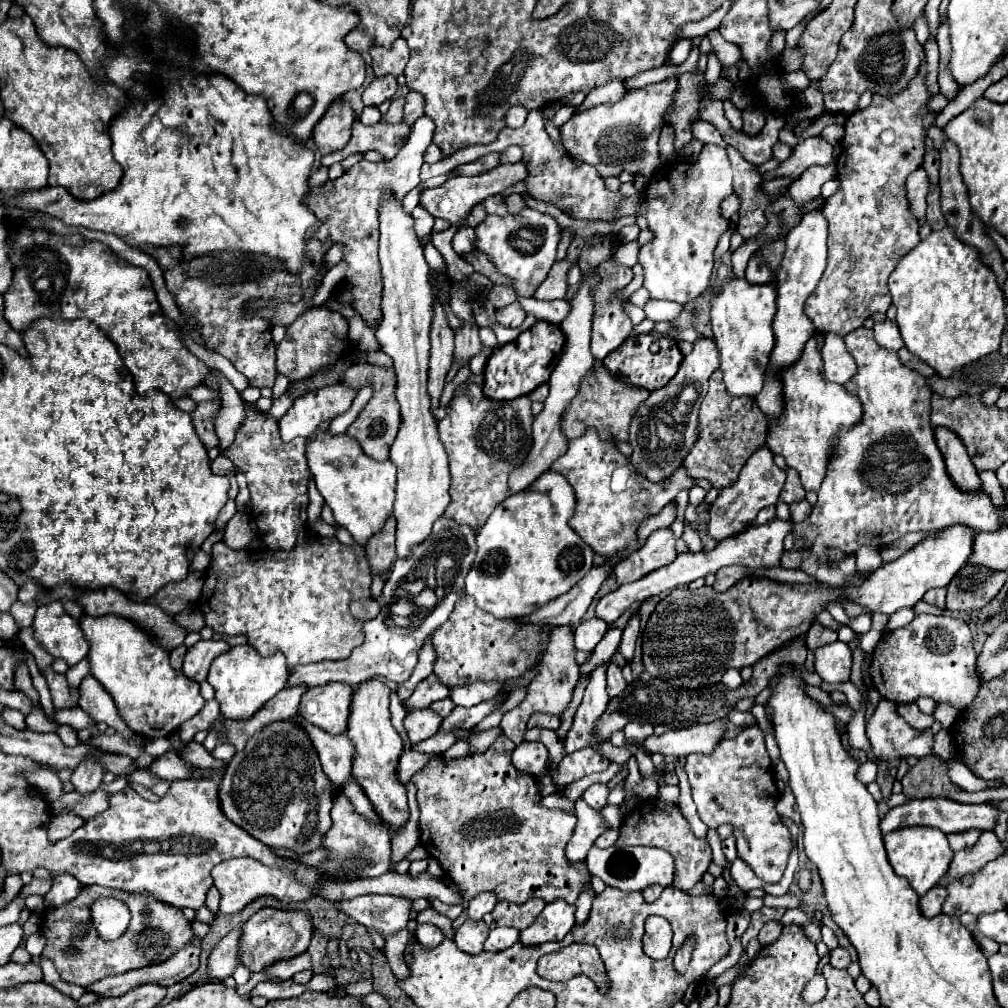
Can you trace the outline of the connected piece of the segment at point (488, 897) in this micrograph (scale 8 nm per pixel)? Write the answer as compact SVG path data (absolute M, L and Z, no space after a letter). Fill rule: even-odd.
M482 891L468 903L468 917L482 919L486 913L492 913L494 905L496 905L496 895L492 891Z

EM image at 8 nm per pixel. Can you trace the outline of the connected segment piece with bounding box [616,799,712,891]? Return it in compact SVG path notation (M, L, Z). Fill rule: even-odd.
M656 799L640 801L634 807L632 815L628 815L624 819L624 825L620 827L620 839L616 841L616 845L618 847L644 845L644 847L660 847L660 849L668 851L676 861L676 879L672 885L682 891L690 891L702 879L702 875L708 871L708 865L712 861L712 849L710 849L708 841L694 837L690 825L684 819L684 815L680 813L678 805L656 801Z

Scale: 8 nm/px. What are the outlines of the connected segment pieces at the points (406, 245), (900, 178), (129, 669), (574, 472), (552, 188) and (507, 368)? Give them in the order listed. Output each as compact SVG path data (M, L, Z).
M384 195L380 207L380 265L384 279L382 293L382 323L376 329L376 339L380 349L394 359L396 369L396 399L400 403L404 427L400 435L390 447L390 461L398 467L398 485L396 485L396 501L394 501L394 517L398 521L396 527L396 551L398 557L410 557L412 547L424 543L432 533L432 525L442 517L444 509L450 503L450 473L448 473L448 455L440 441L436 419L430 413L430 395L428 395L428 359L430 359L430 319L432 319L432 289L428 283L428 263L422 255L422 245L412 231L412 215L402 211L402 205L390 195Z
M926 63L920 67L920 75L916 75L916 83L904 91L904 95L896 95L896 99L880 99L880 95L872 97L870 107L864 111L856 111L846 121L846 135L842 141L842 155L836 161L838 179L842 181L840 191L826 199L824 215L830 223L828 233L828 265L826 271L814 289L814 293L806 299L804 313L810 317L818 333L836 333L840 337L850 331L862 327L862 323L870 317L870 313L886 313L890 307L888 293L888 275L894 271L898 261L918 245L918 219L910 213L910 205L906 199L906 177L922 165L922 157L926 153L924 147L924 125L922 119L928 113L928 89L924 85Z
M86 615L80 625L90 639L90 673L108 689L120 717L134 733L144 735L144 739L170 737L204 707L200 685L182 671L174 671L168 663L168 651L156 647L140 627L124 623L116 615L106 615L104 619Z
M588 429L582 437L568 441L566 455L558 457L550 469L564 475L574 489L576 507L568 521L570 527L602 557L616 555L616 551L624 551L624 547L634 547L638 523L674 501L678 491L694 485L694 479L686 475L684 467L664 483L644 483L644 479L634 475L628 457L624 457L612 443L602 441L596 429Z
M530 111L524 127L520 129L504 129L498 139L490 145L476 145L476 147L468 147L464 151L456 151L456 155L444 158L442 161L434 164L424 163L420 171L421 183L431 177L444 175L453 168L474 161L476 157L486 155L486 151L502 151L508 145L518 145L522 147L524 155L522 161L528 169L528 179L526 179L526 191L544 203L556 205L558 209L570 213L574 219L588 219L588 221L616 221L616 209L618 203L624 199L624 195L620 191L608 191L604 185L604 179L598 175L598 171L584 163L574 159L562 143L556 143L550 139L550 135L546 133L544 125L542 125L542 115L540 111Z
M536 321L530 329L522 331L516 341L496 347L484 369L484 395L490 399L506 401L506 399L516 399L516 397L528 395L538 385L546 383L556 365L554 361L558 361L558 357L562 353L564 341L566 341L566 337L558 325L554 325L550 321Z

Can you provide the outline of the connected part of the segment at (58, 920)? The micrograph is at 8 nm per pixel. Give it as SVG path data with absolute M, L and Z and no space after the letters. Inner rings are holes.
M96 885L84 887L72 903L50 909L46 913L48 915L44 917L42 933L48 939L48 943L42 955L54 961L64 981L80 987L86 987L88 983L94 983L108 975L120 975L132 969L162 963L182 947L192 945L196 941L190 921L184 917L182 911L172 911L172 907L164 907L164 903L156 903L156 899L148 899L146 895L124 895L124 891L112 891L110 887L96 887ZM100 897L120 899L122 903L128 905L132 913L126 933L114 941L100 939L100 935L92 927L92 919L88 917L92 903ZM144 911L148 911L148 923L144 923ZM70 949L76 949L78 957L70 957L68 955Z

